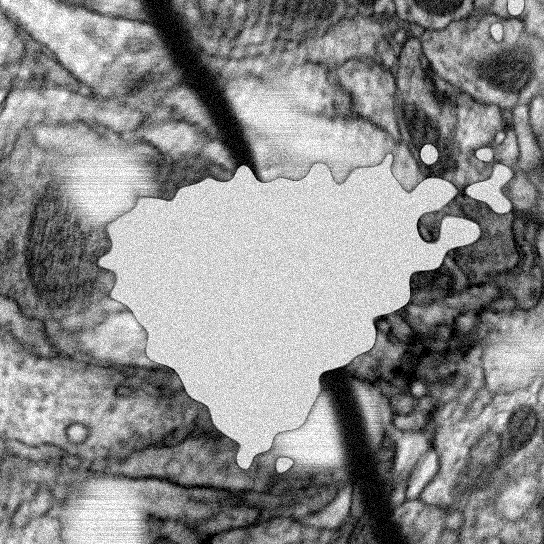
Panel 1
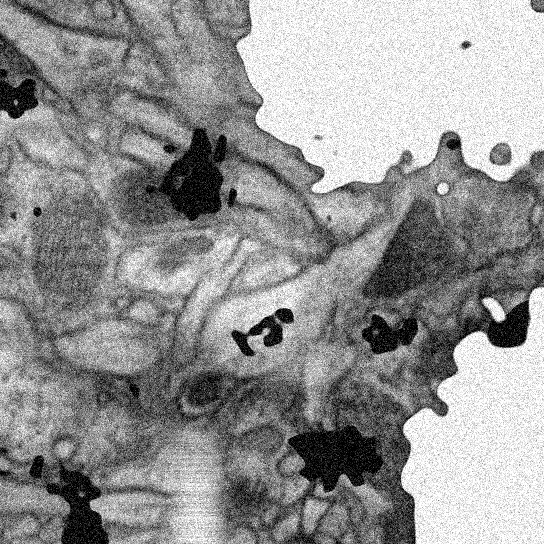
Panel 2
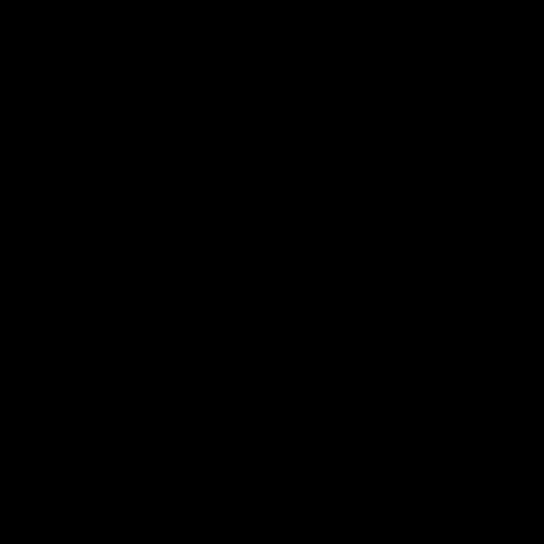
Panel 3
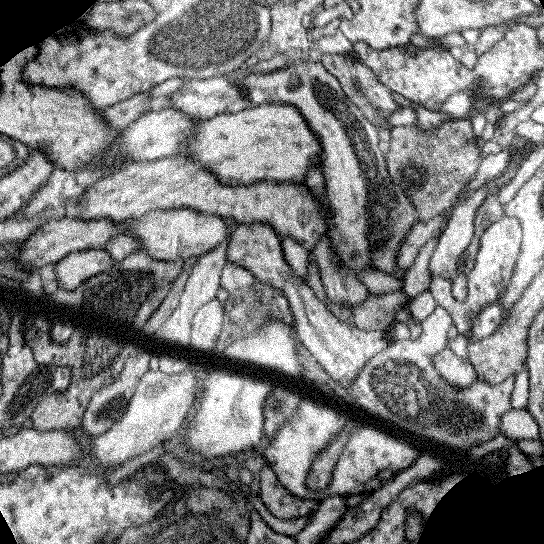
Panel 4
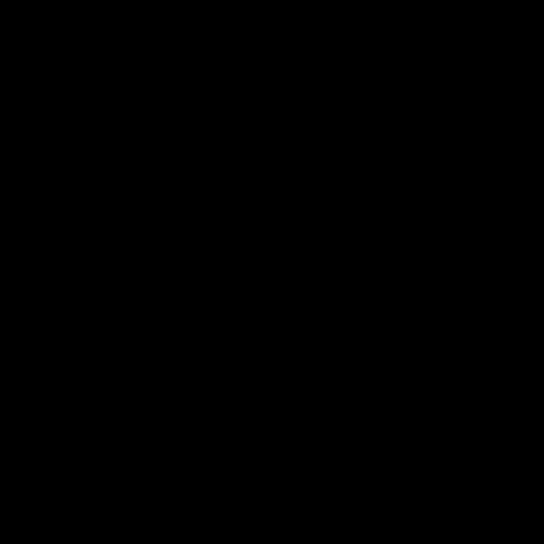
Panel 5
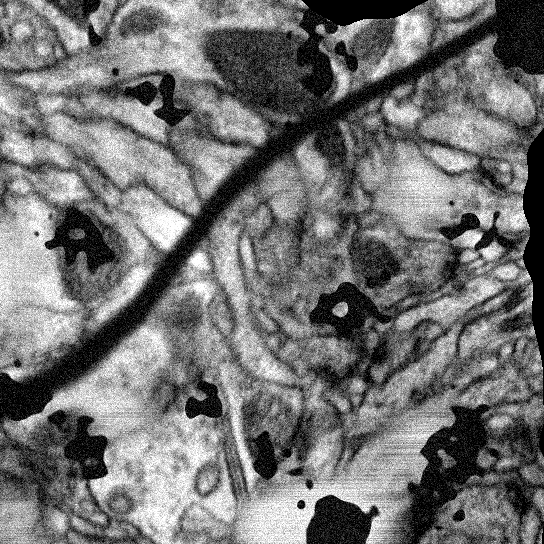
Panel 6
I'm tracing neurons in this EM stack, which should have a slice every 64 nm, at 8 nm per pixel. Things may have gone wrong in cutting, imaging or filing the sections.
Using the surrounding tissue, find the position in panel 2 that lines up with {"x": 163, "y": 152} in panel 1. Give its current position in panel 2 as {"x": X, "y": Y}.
{"x": 151, "y": 168}

